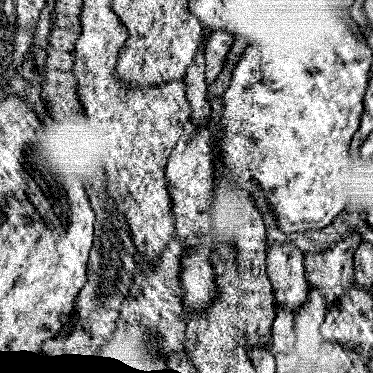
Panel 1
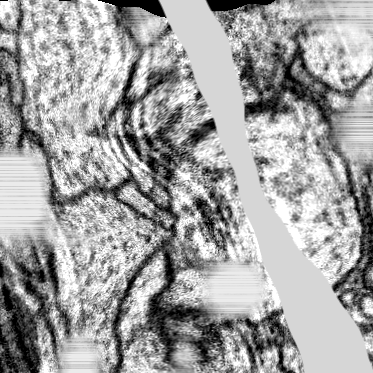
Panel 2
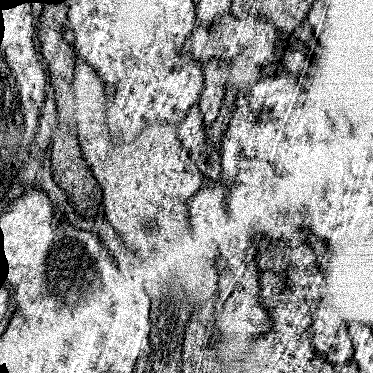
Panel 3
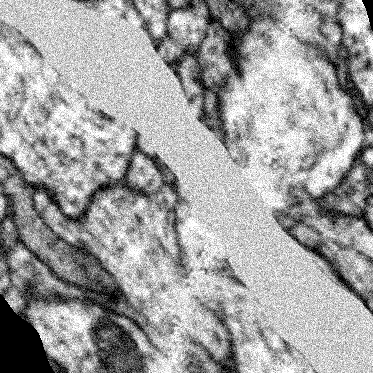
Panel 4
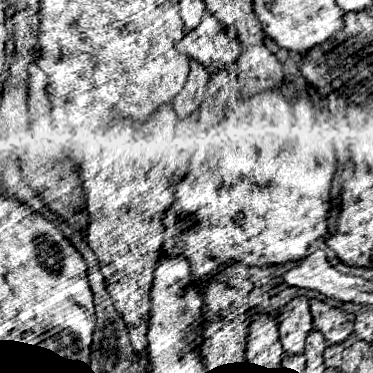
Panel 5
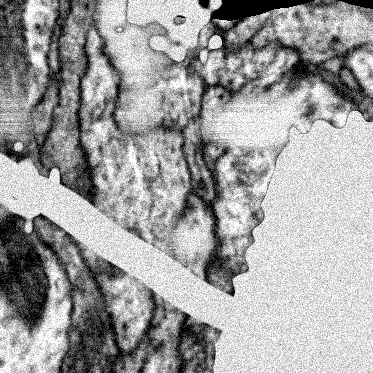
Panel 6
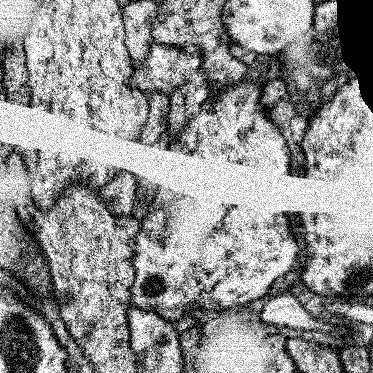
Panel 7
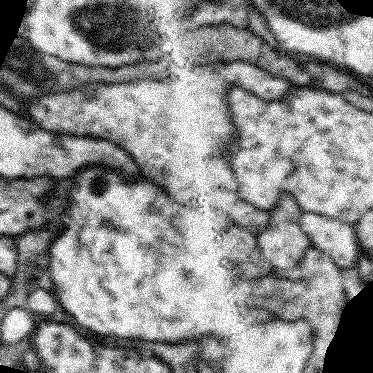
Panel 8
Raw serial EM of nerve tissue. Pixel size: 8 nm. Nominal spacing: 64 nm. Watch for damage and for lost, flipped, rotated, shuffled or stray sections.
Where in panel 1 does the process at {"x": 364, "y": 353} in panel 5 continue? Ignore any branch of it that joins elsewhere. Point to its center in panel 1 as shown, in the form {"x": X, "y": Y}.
{"x": 350, "y": 323}

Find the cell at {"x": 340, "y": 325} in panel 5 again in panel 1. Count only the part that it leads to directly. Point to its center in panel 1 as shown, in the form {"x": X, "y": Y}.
{"x": 332, "y": 272}

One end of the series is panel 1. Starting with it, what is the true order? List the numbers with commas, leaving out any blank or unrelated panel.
1, 6, 3, 2, 8, 4, 7, 5

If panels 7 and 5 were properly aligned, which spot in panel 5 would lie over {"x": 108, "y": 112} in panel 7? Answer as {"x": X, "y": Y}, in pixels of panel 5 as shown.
{"x": 149, "y": 68}

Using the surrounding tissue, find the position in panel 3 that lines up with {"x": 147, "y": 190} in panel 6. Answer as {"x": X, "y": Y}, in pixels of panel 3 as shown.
{"x": 150, "y": 180}

